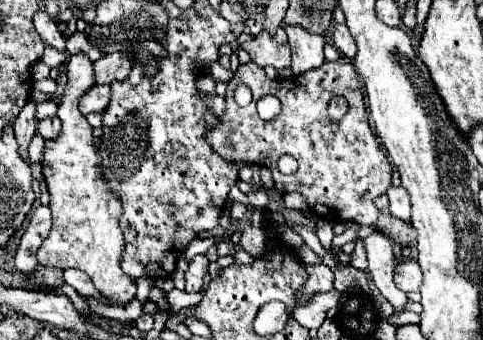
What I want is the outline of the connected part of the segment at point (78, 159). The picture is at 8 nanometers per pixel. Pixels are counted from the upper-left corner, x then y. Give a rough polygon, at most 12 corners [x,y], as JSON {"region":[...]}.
{"region":[[71,54],[61,132],[43,148],[53,226],[39,264],[85,272],[109,304],[121,270],[121,200],[103,178],[79,98],[95,84]]}

